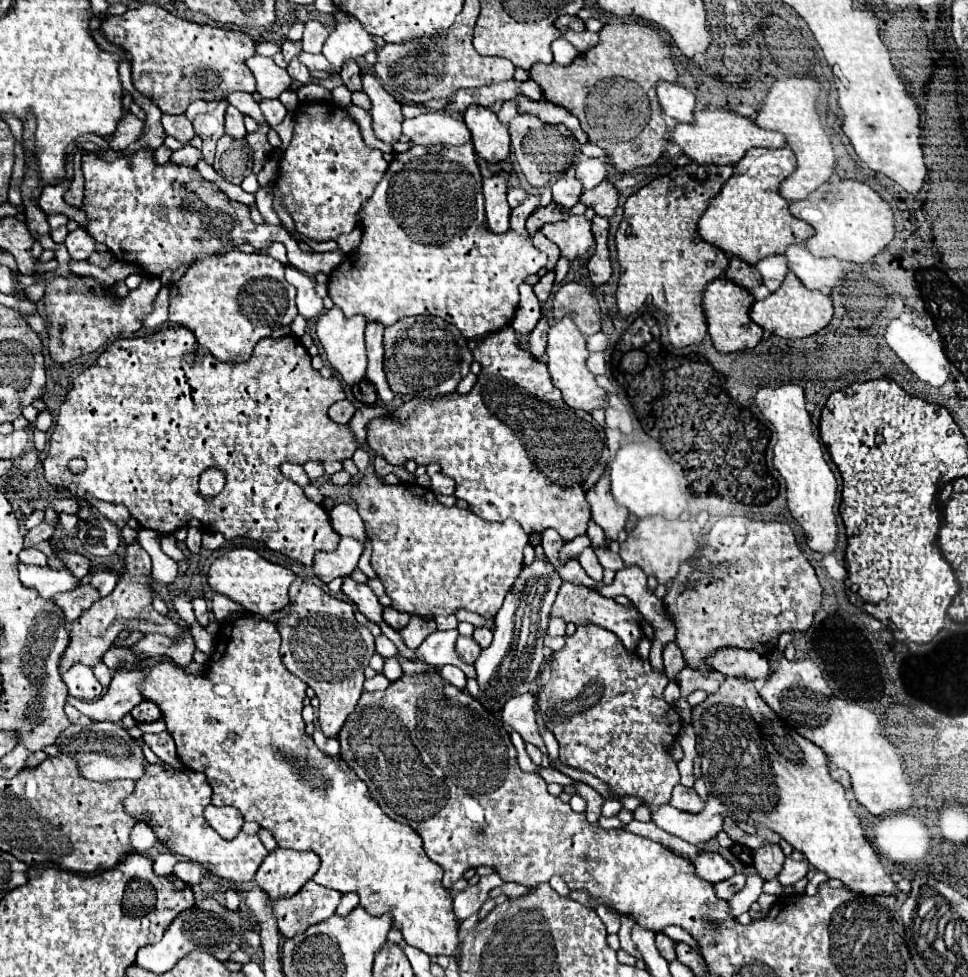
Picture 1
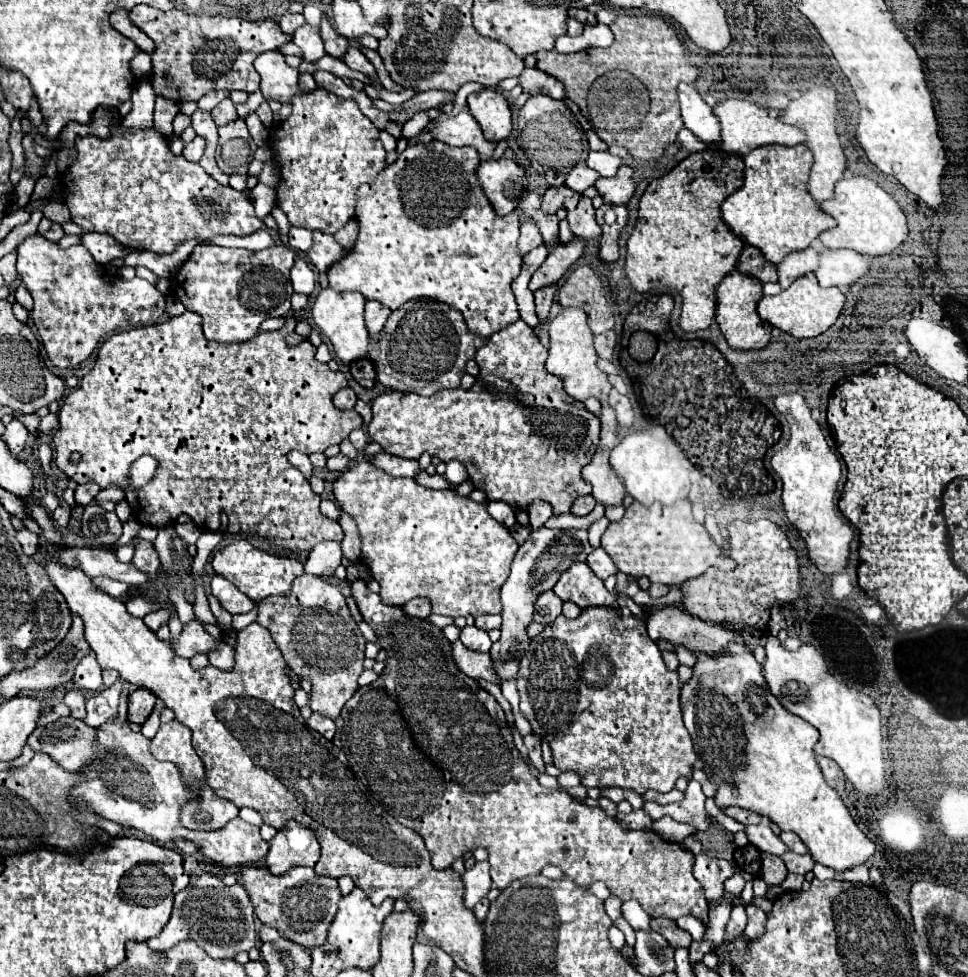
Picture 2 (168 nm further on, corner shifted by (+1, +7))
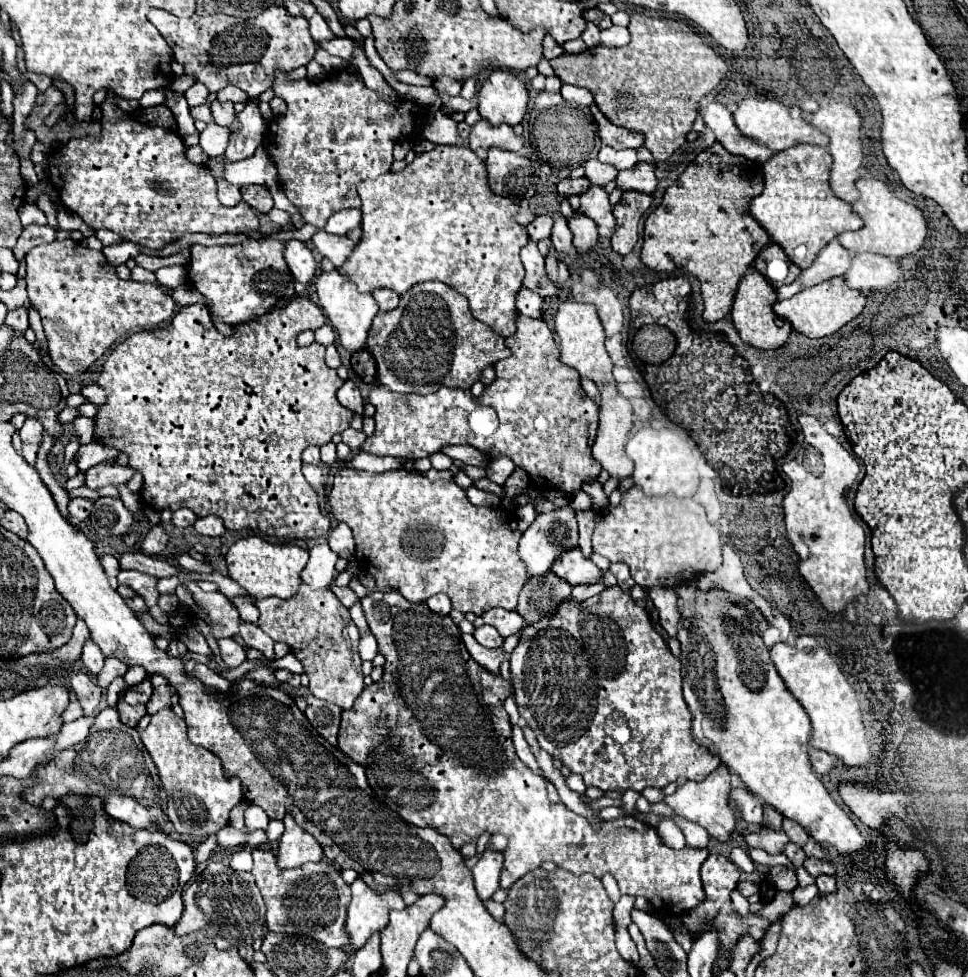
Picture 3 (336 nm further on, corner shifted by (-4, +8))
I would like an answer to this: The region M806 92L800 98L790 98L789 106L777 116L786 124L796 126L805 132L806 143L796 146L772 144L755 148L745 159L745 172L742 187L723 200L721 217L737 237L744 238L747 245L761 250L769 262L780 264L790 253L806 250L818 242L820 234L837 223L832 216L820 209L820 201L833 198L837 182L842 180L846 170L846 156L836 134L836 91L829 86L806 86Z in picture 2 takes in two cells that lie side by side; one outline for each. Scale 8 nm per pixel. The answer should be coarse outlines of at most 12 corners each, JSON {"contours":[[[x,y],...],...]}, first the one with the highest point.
{"contours":[[[806,86],[777,116],[805,132],[808,190],[833,198],[846,170],[836,91]],[[805,144],[760,146],[723,200],[732,233],[780,264],[837,226]]]}

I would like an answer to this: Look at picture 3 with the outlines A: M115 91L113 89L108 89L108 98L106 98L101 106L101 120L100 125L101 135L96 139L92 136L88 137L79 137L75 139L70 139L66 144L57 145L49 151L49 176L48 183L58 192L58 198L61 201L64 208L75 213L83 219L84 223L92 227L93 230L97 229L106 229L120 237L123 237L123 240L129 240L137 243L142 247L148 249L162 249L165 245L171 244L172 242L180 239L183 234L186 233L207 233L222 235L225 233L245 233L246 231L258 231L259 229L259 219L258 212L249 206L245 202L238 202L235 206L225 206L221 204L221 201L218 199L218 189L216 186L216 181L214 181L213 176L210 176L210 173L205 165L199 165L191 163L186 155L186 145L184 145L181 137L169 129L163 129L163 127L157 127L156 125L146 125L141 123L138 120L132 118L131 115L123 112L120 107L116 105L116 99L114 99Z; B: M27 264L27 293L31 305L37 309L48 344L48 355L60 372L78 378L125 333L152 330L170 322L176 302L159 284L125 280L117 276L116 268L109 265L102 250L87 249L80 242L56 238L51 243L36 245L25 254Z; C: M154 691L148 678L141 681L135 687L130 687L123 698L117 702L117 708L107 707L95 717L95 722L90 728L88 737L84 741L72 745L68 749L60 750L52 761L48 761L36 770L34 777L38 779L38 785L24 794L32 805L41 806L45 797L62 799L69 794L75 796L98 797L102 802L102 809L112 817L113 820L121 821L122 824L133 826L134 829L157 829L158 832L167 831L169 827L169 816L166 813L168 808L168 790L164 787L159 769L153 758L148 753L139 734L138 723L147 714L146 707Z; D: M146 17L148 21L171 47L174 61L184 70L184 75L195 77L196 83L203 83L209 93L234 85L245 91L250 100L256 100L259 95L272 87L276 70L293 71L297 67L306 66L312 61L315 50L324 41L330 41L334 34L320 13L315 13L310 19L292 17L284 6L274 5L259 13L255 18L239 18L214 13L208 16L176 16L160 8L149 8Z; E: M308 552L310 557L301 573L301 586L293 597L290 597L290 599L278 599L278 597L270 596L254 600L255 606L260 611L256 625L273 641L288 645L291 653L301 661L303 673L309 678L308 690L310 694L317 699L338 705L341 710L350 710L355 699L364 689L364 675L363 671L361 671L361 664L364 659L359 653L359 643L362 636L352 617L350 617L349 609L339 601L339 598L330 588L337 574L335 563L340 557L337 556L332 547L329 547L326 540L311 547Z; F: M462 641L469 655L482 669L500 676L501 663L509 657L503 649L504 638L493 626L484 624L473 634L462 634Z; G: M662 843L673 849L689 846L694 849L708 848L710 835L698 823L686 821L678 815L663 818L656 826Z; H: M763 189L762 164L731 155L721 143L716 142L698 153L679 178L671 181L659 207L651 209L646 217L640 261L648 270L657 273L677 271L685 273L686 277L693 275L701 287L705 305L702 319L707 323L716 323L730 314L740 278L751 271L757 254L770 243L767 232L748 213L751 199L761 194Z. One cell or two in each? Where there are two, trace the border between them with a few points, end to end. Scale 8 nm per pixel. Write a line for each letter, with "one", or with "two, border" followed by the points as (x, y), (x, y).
A: one
B: one
C: two, border (116, 708), (119, 718), (125, 724), (137, 728)
D: two, border (308, 20), (309, 36), (317, 46)
E: two, border (302, 582), (304, 581), (315, 588), (329, 588)
F: two, border (473, 634), (474, 638), (485, 646), (501, 646)
G: two, border (671, 817), (683, 833), (686, 845)
H: one

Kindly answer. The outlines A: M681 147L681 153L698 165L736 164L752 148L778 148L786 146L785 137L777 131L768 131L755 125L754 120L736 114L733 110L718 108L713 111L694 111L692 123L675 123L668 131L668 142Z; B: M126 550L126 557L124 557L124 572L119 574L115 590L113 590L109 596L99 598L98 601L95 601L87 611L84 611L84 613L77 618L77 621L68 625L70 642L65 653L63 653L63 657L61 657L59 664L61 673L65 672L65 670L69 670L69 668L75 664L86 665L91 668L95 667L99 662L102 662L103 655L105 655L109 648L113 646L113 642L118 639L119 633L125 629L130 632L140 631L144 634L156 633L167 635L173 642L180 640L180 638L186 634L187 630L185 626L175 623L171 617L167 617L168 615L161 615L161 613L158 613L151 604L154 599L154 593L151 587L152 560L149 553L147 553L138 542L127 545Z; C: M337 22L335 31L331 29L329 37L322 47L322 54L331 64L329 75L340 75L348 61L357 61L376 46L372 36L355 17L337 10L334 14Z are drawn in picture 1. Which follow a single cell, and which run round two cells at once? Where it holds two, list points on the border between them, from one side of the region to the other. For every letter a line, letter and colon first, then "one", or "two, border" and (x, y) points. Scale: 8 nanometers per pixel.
A: one
B: one
C: one

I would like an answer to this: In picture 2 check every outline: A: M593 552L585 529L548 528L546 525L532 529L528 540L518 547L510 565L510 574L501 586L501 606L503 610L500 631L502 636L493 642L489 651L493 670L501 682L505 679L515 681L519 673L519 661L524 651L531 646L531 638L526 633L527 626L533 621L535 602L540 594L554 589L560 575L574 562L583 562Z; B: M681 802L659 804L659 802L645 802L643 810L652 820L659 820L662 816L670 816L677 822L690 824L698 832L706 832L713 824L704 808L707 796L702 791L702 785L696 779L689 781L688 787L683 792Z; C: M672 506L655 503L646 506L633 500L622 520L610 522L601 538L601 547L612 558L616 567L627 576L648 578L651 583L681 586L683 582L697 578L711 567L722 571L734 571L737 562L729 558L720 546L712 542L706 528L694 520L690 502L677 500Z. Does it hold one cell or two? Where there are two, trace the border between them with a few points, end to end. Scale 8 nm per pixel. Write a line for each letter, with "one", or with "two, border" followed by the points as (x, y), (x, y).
A: one
B: one
C: one

